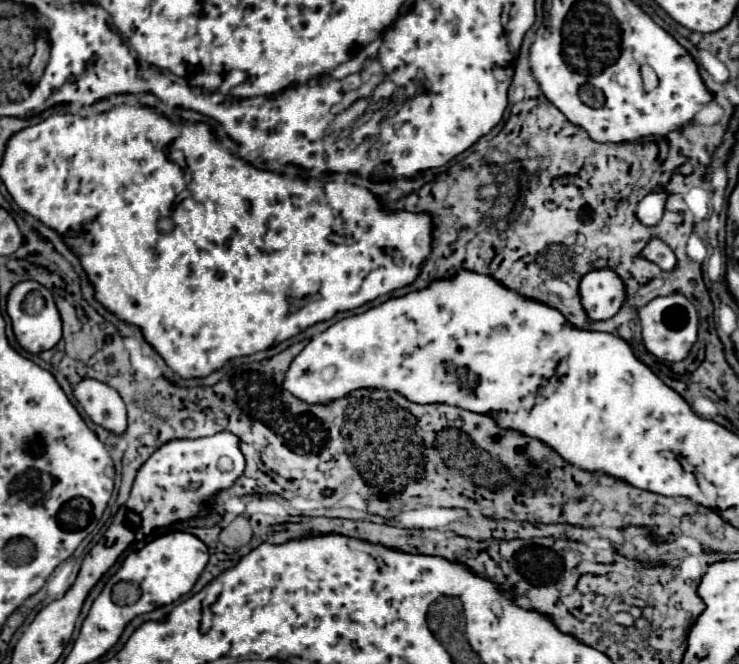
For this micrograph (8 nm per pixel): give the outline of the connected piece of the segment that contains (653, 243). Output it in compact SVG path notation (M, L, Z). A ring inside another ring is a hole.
M652 238L647 247L643 247L641 251L641 257L659 265L661 269L665 271L671 271L675 265L677 265L677 259L675 259L675 253L667 247L667 243L663 243L661 239Z

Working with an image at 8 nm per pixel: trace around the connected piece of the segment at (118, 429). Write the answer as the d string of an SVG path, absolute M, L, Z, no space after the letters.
M83 379L75 385L75 397L83 405L85 413L91 417L93 423L101 425L103 429L123 435L127 429L127 411L125 403L119 393L95 379Z

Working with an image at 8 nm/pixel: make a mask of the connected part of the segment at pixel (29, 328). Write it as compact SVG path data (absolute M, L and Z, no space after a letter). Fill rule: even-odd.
M21 281L17 283L7 297L7 315L11 317L13 333L17 343L27 353L41 353L51 347L55 347L61 339L61 317L55 307L53 295L47 287L43 287L37 281Z

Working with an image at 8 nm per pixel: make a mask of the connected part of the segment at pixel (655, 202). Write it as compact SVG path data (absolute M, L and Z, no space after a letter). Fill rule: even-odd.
M657 187L655 191L651 191L649 195L645 195L639 201L639 209L637 209L637 217L643 225L647 227L655 227L655 223L659 223L659 219L663 217L663 207L667 201L667 191L665 187Z

